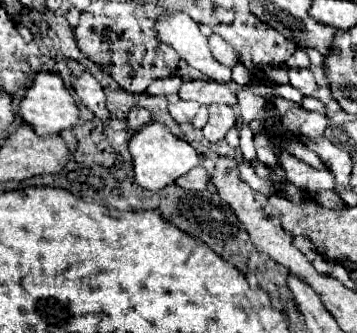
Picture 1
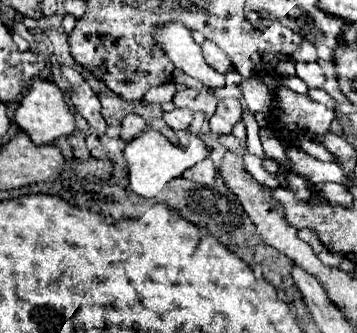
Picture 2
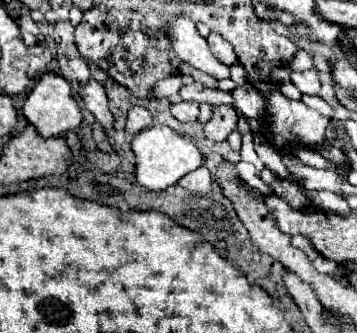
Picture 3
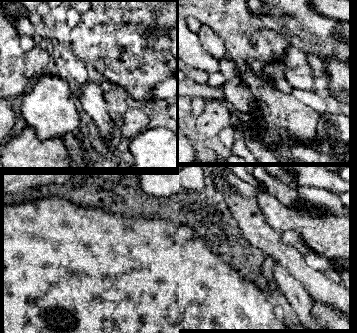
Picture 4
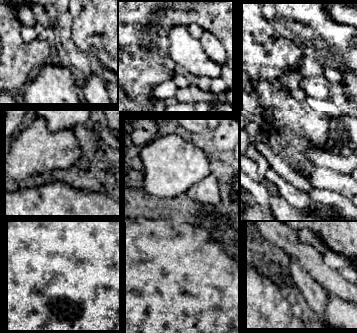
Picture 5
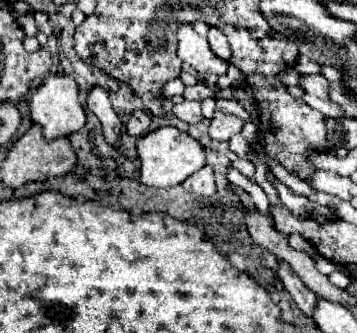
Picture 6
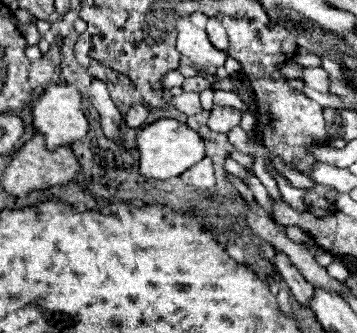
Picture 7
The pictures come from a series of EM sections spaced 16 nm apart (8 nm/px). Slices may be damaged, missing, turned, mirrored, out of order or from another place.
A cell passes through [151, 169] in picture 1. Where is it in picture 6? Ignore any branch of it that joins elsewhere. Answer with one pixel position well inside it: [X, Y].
[167, 156]

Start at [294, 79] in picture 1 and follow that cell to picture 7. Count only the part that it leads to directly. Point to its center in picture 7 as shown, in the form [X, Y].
[316, 78]

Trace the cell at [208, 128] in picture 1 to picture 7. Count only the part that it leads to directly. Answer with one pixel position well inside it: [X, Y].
[222, 118]

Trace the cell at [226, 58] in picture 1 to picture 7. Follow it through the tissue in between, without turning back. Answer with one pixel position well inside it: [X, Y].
[218, 36]

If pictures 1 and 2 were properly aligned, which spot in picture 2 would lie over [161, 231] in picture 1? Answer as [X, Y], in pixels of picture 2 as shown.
[167, 224]

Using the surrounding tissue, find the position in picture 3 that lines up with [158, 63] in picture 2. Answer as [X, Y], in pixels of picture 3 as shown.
[164, 56]

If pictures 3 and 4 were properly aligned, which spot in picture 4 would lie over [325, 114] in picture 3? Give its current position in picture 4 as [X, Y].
[316, 109]

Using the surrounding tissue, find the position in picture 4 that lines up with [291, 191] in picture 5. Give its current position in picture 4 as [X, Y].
[279, 189]

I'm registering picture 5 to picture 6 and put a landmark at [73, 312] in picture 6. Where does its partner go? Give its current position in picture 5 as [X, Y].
[81, 309]

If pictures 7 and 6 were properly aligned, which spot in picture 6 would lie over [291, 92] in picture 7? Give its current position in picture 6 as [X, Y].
[293, 100]

